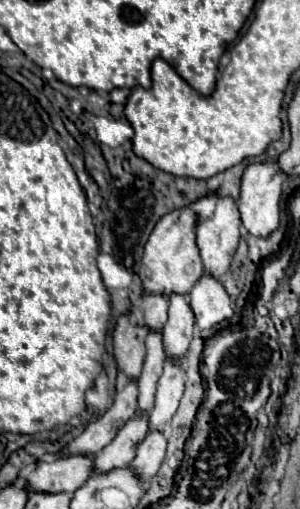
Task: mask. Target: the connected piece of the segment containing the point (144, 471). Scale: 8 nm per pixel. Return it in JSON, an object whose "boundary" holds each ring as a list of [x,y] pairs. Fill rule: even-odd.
{"boundary":[[[150,432],[140,444],[140,448],[136,450],[136,456],[128,464],[128,468],[142,482],[150,482],[150,478],[158,472],[164,460],[164,454],[166,454],[166,436],[162,432]]]}

